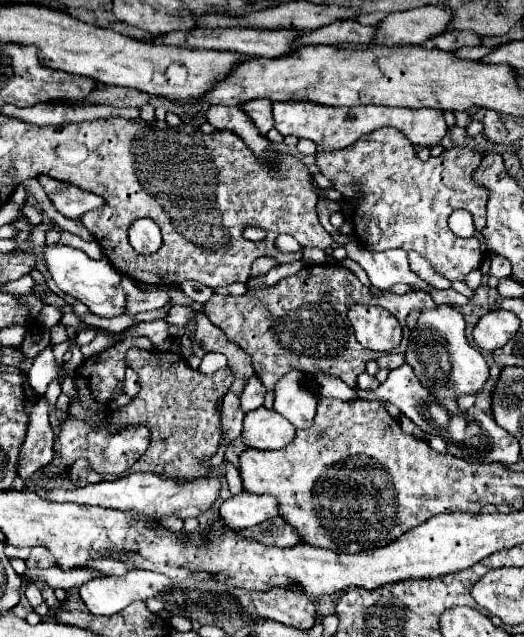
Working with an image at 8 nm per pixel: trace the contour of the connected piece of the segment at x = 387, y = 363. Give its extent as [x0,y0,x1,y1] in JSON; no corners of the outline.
[379,353,405,369]

